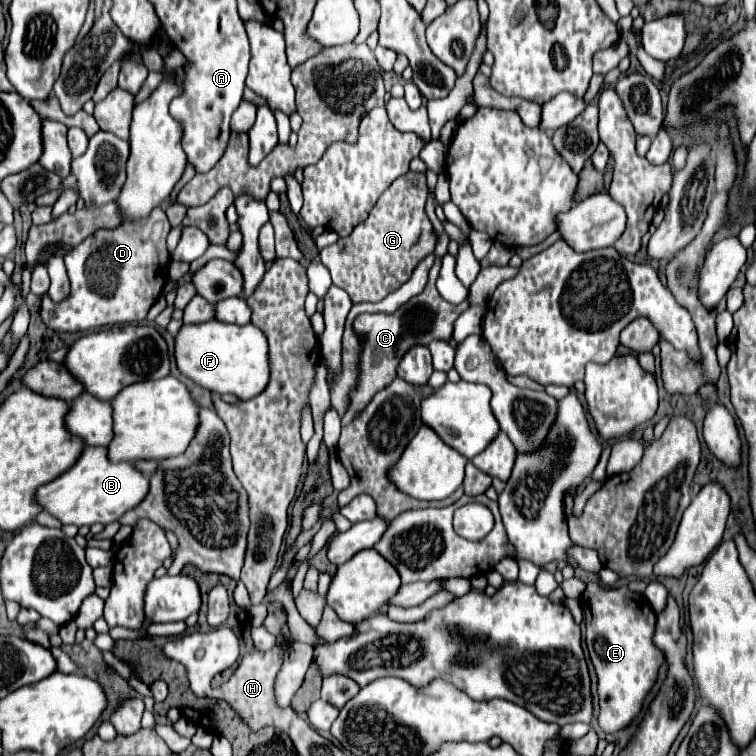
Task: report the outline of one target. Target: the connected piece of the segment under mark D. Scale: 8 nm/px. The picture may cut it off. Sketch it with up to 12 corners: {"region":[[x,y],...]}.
{"region":[[171,224],[97,228],[65,256],[59,332],[143,322],[163,294]]}

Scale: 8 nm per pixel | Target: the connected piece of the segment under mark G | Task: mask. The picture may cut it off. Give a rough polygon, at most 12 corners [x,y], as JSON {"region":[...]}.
{"region":[[425,174],[381,194],[319,252],[353,304],[411,278],[437,236]]}

